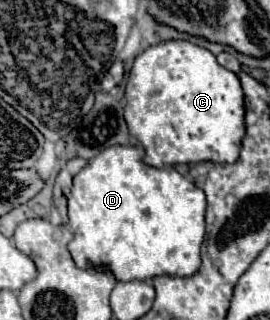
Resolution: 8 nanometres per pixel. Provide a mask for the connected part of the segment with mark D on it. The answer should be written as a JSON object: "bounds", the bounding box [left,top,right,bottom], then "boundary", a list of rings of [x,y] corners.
{"bounds":[68,146,206,280],"boundary":[[[114,146],[102,150],[94,160],[86,164],[76,176],[74,176],[74,186],[72,186],[72,196],[68,200],[68,218],[70,226],[74,230],[74,238],[68,244],[68,250],[72,254],[72,260],[76,262],[78,268],[88,268],[88,266],[106,266],[116,280],[148,280],[154,276],[192,276],[200,268],[200,246],[204,240],[204,212],[206,212],[206,196],[204,192],[186,176],[178,174],[172,166],[168,168],[154,168],[142,162],[144,158],[144,148],[142,146]]]}

